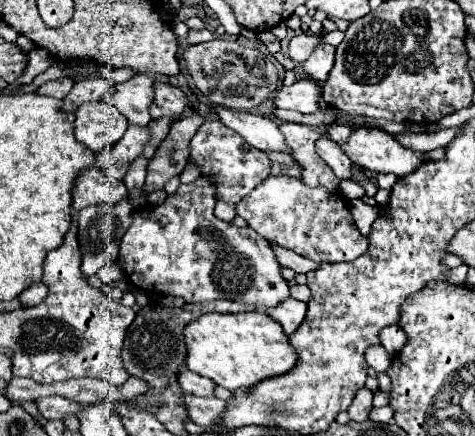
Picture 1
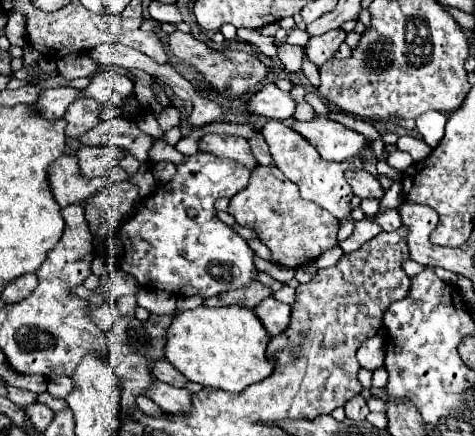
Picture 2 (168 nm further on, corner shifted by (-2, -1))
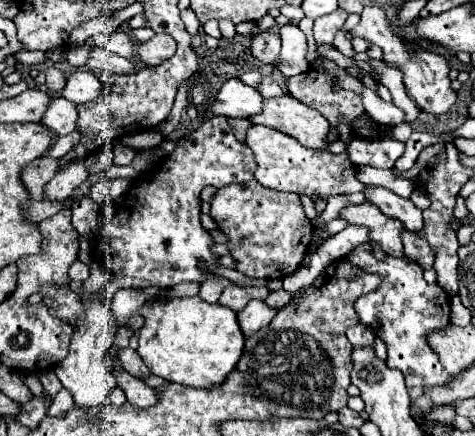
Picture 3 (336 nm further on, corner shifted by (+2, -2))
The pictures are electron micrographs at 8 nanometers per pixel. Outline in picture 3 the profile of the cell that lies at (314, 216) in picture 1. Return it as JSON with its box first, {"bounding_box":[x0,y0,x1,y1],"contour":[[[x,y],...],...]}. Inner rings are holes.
{"bounding_box":[209,180,313,280],"contour":[[[257,180],[219,188],[211,198],[209,216],[229,238],[227,248],[237,262],[237,270],[249,278],[273,280],[293,274],[301,266],[313,238],[313,226],[301,208],[299,194],[275,192],[263,188]]]}

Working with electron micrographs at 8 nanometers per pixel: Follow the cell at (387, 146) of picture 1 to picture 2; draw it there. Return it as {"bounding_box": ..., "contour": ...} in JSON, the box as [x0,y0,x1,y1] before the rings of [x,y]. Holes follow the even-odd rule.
{"bounding_box":[293,115,373,161],"contour":[[[315,115],[309,123],[297,121],[293,123],[293,129],[315,145],[319,155],[327,161],[347,161],[355,155],[363,157],[365,153],[373,153],[373,139],[367,139],[361,133],[321,115]]]}

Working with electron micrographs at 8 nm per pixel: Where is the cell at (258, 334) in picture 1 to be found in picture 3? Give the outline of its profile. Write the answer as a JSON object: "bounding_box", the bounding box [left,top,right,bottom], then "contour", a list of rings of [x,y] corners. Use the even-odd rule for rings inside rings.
{"bounding_box":[137,296,243,388],"contour":[[[199,296],[193,298],[157,298],[151,304],[143,304],[139,308],[139,314],[143,316],[145,324],[137,332],[139,336],[139,348],[137,354],[149,368],[153,376],[159,376],[169,382],[177,382],[189,388],[211,388],[225,380],[225,376],[235,368],[243,354],[243,332],[237,324],[237,314],[231,308],[225,308],[221,304],[209,304],[201,300]]]}

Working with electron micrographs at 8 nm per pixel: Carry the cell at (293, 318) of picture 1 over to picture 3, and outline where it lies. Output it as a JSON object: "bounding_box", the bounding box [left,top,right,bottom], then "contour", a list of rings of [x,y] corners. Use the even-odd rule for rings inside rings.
{"bounding_box":[237,300,277,338],"contour":[[[251,300],[241,312],[237,312],[237,320],[239,320],[239,328],[243,332],[245,338],[253,336],[257,330],[265,328],[273,316],[277,314],[277,310],[273,308],[267,308],[265,302],[259,302],[259,300]]]}

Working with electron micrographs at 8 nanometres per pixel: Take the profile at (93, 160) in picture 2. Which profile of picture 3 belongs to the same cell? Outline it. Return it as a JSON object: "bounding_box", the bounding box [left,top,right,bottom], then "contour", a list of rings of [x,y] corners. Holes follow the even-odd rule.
{"bounding_box":[43,160,87,200],"contour":[[[83,160],[81,162],[73,162],[67,168],[63,168],[61,172],[57,172],[49,182],[47,188],[43,188],[43,198],[45,200],[65,200],[73,194],[73,190],[77,186],[81,186],[87,180],[87,170]]]}

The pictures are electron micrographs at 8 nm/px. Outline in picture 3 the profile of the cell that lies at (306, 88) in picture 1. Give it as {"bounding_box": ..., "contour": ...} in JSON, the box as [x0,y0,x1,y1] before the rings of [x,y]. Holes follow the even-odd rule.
{"bounding_box":[211,78,263,118],"contour":[[[231,78],[223,82],[219,92],[215,94],[211,112],[215,116],[247,118],[247,116],[261,112],[261,104],[263,104],[263,98],[255,88],[243,84],[237,78]]]}

